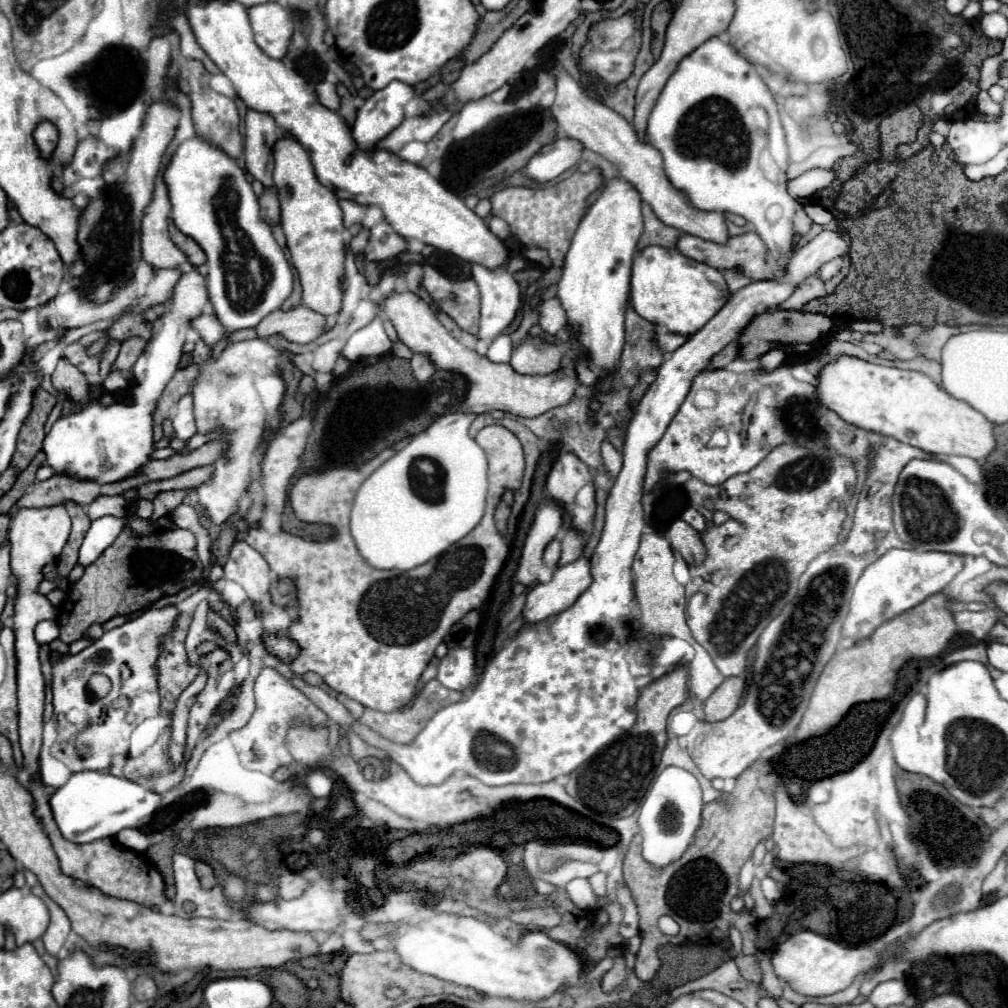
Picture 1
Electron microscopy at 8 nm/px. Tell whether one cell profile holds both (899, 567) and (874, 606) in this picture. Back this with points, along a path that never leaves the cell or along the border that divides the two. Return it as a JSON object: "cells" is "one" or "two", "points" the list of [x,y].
{"cells":"one","points":[[885,587]]}

